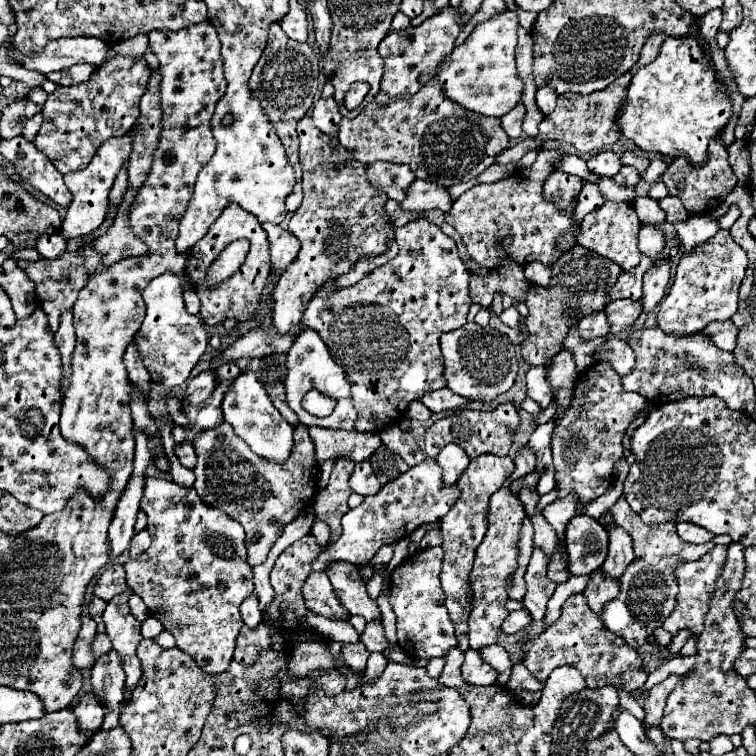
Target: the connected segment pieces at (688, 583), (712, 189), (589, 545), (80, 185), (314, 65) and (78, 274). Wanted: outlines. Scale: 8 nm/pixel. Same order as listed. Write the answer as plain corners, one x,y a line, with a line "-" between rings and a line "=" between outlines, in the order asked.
716,545
714,549
710,549
702,559
692,561
692,563
682,563
676,569
676,577
678,577
678,587
680,587
680,595
678,595
678,603
674,613
664,621
664,629
670,631
672,635
678,633
680,629
690,629
694,631
694,635
702,633
702,625
704,625
704,617
710,609
710,599
714,595
716,589
716,579
722,573
722,565
726,561
726,547
724,545
=
720,139
710,141
710,155
708,155
708,163
704,165
690,165
684,157
678,157
670,163
670,167
666,169
666,173
662,175
664,185
668,187
668,195
678,197
678,199
686,199
684,205
686,210
693,215
701,215
714,211
720,203
724,203
726,195
736,187
736,175
732,171
732,167
728,165
728,151
722,145
=
576,515
566,527
570,575
590,575
608,555
608,531
592,517
=
132,129
132,131
124,133
122,137
112,137
110,141
106,141
98,149
98,153
94,155
94,159
90,161
90,165
84,171
64,175
66,187
70,189
70,193
74,193
74,205
70,205
70,209
66,211
66,221
64,221
64,227
62,227
62,233
66,235
66,239
88,235
102,225
102,221
106,217
106,211
108,211
110,189
112,189
112,185
116,181
116,175
122,169
122,165
128,163
128,159
130,159
134,135
136,135
136,131
=
274,23
270,27
268,35
268,45
256,63
252,77
250,77
250,87
254,91
254,97
262,101
262,107
270,115
270,121
274,123
278,137
282,145
286,147
286,153
290,153
290,163
294,165
294,171
298,175
298,183
292,191
292,195
286,199
286,207
290,213
294,213
300,203
302,203
302,185
300,185
300,161
298,161
298,133
296,133
296,123
304,117
308,109
312,109
314,99
318,95
318,57
310,49
308,43
298,43
290,41
282,27
=
84,249
82,251
72,251
72,253
64,253
62,257
58,259
40,259
32,263
32,261
19,260
18,266
26,271
28,275
32,275
30,271
35,273
32,277
35,277
36,283
36,295
39,299
40,307
42,311
48,315
48,325
50,325
50,333
54,335
58,331
58,321
60,321
60,313
62,309
72,309
80,289
86,285
86,279
88,279
88,269
84,267

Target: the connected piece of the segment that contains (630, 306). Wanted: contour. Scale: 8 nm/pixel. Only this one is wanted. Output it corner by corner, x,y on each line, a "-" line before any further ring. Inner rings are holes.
620,299
620,301
612,301
610,305
606,305
606,315
610,317
612,323
612,331
610,333
622,333
626,331
630,325
634,325
638,321
642,313
642,299
638,301
630,301
630,299

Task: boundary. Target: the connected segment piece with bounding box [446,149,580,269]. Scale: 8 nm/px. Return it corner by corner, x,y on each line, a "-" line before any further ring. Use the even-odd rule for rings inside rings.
542,149
530,167
518,167
514,175
508,175
490,185
476,185
454,201
446,221
456,227
458,233
462,233
462,241
476,263
488,265
492,269
494,255
498,255
496,249
502,245
504,237
512,239
512,243
504,247
504,253
518,265
528,265
530,261
552,265
558,261
558,257
564,253
558,249
558,237
562,233
580,233
580,223
574,221
576,203
560,211
544,199
544,183
554,171
558,171
558,161
566,155
568,153
558,149
-
494,225
500,227
502,233
494,233

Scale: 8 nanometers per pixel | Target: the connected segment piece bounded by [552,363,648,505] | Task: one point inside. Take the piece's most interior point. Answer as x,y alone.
587,440

